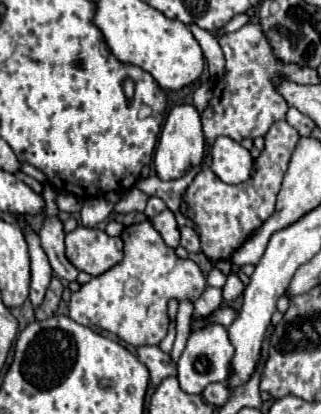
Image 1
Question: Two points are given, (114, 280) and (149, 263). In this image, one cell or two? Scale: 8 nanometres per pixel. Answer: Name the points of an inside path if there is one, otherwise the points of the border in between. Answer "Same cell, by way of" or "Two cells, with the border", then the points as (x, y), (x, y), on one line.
Same cell, by way of (130, 269), (148, 265)

